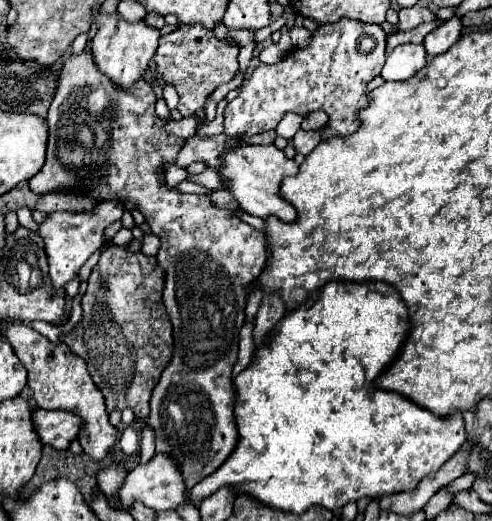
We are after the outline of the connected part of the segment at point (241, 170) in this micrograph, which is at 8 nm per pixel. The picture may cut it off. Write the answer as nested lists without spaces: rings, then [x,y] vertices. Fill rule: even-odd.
[[[240,145],[238,149],[228,151],[222,157],[222,161],[224,165],[218,173],[230,179],[230,191],[246,213],[260,217],[260,219],[278,217],[284,223],[296,219],[294,207],[286,199],[280,197],[280,183],[284,177],[296,175],[298,165],[292,159],[286,159],[286,155],[280,149],[276,149],[274,145],[266,145],[266,147],[264,145]]]

